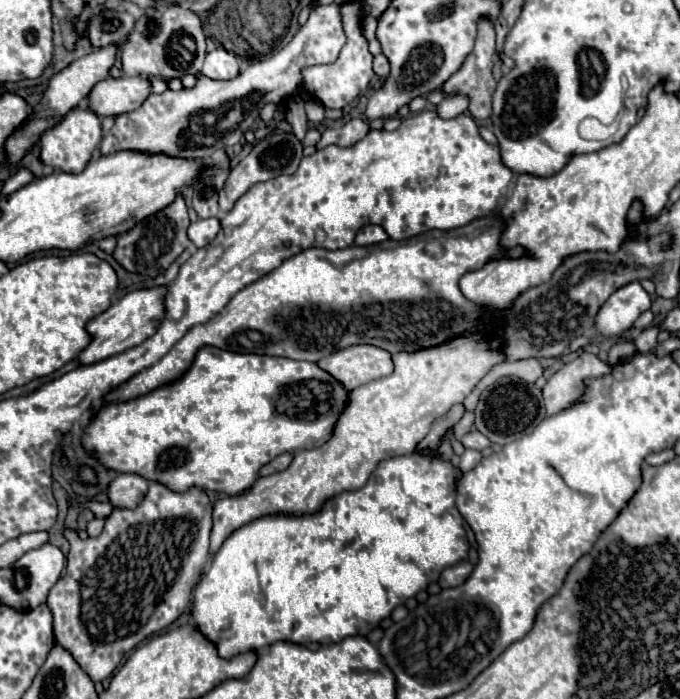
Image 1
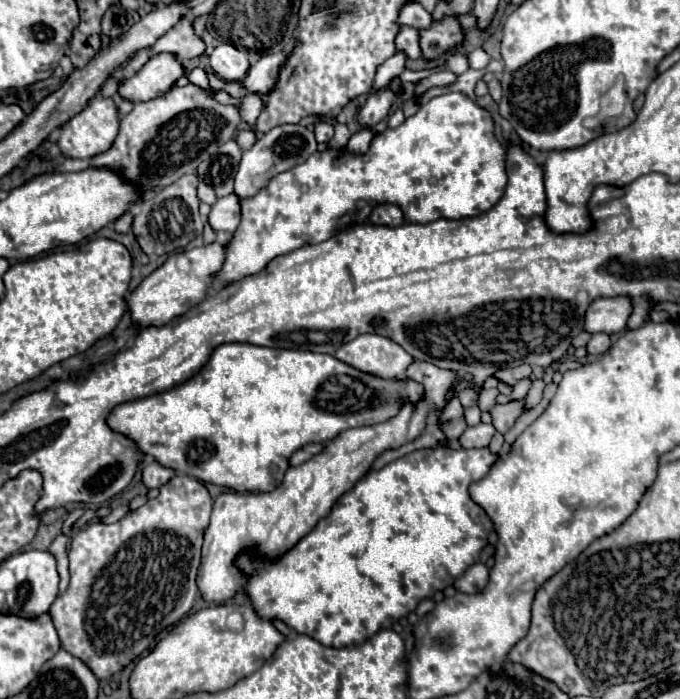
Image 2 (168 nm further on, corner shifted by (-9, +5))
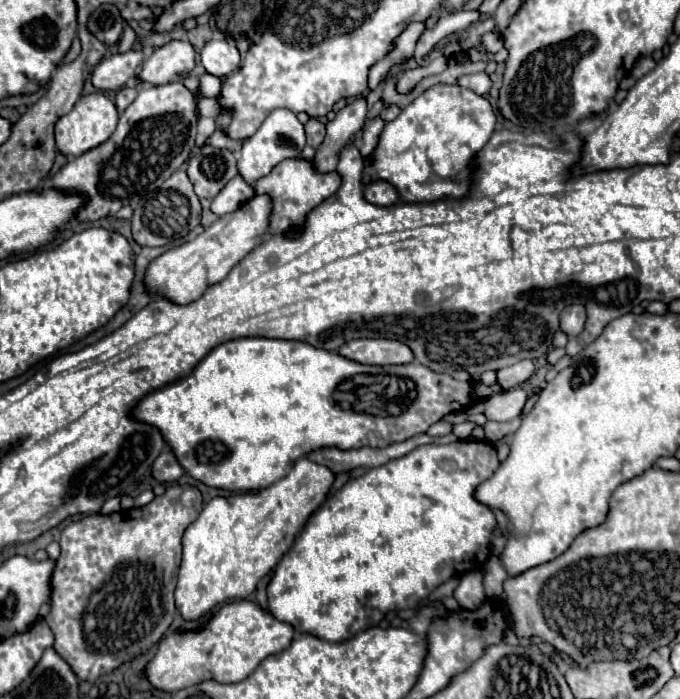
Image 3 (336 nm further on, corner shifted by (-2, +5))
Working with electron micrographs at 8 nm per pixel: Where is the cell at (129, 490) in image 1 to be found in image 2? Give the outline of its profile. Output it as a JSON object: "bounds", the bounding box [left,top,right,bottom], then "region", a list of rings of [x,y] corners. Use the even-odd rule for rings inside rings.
{"bounds":[141,461,175,489],"region":[[[149,461],[149,463],[143,467],[141,479],[143,479],[143,485],[145,485],[147,489],[159,489],[159,487],[165,485],[173,475],[175,475],[173,469],[167,469],[167,467],[161,467],[161,465],[155,463],[155,461]]]}

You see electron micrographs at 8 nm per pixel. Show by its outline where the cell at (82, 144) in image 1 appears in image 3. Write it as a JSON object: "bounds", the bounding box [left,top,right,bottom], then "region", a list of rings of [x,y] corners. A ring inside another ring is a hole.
{"bounds":[56,93,118,155],"region":[[[90,93],[90,95],[82,95],[74,109],[66,115],[62,115],[56,123],[56,147],[64,153],[64,155],[82,155],[98,145],[102,145],[116,129],[118,123],[118,111],[116,105],[110,97],[106,97],[104,93]]]}

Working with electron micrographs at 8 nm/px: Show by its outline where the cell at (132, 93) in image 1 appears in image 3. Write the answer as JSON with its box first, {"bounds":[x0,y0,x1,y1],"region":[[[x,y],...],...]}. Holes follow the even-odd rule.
{"bounds":[140,41,196,85],"region":[[[170,41],[158,47],[142,67],[140,79],[152,85],[182,81],[196,67],[196,51],[190,41]]]}

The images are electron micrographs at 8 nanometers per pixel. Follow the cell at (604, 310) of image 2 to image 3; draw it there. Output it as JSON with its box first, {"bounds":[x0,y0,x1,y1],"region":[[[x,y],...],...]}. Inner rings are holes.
{"bounds":[560,305,586,337],"region":[[[568,305],[560,313],[560,329],[568,337],[580,335],[582,329],[584,329],[584,323],[586,323],[586,311],[584,311],[582,305]]]}

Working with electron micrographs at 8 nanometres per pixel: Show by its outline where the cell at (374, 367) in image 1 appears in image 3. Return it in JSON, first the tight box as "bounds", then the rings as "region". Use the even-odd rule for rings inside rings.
{"bounds":[338,339,414,365],"region":[[[354,339],[344,343],[338,353],[364,365],[404,365],[414,361],[408,345],[396,339]]]}

